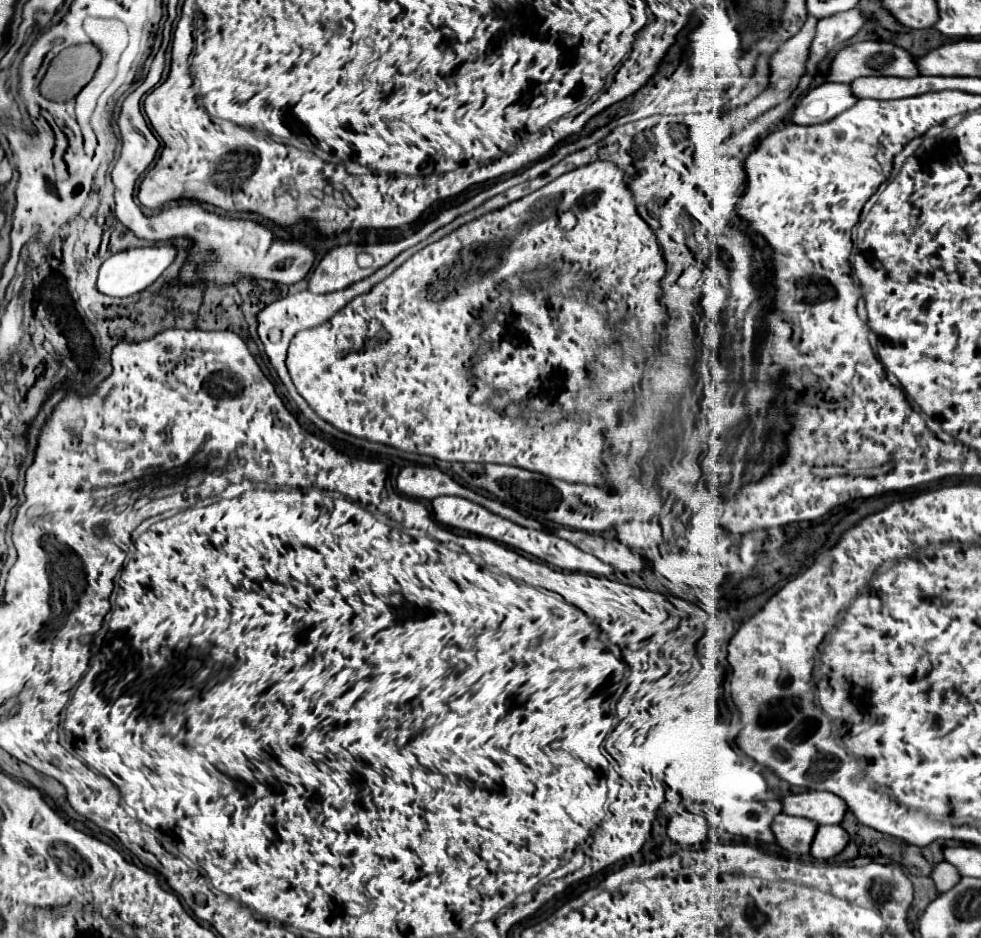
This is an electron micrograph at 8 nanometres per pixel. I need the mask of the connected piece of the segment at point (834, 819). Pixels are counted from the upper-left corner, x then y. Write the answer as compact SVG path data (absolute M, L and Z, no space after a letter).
M801 792L783 798L783 812L803 816L817 824L841 824L849 806L831 792Z

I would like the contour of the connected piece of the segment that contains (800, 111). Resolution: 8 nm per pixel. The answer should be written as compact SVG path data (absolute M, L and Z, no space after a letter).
M825 82L817 88L811 88L801 98L795 112L791 114L791 122L801 126L823 124L839 116L841 112L853 108L855 104L857 104L857 96L853 94L851 84Z

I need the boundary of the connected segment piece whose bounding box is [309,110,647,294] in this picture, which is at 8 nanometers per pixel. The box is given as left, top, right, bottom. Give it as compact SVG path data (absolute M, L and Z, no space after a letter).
M635 110L633 114L629 114L629 120L624 120L624 117L619 119L614 119L609 124L605 125L599 130L595 130L591 136L587 136L587 138L579 138L579 140L575 140L575 142L569 142L569 144L563 144L563 146L559 146L549 158L543 158L543 160L539 160L539 162L535 162L533 166L529 166L529 168L525 168L521 174L516 174L511 176L511 178L504 179L503 181L499 181L499 184L495 184L495 186L491 186L491 188L485 188L483 192L479 192L477 196L473 196L473 198L469 198L469 200L465 200L463 204L459 204L459 206L455 206L455 208L449 208L449 210L445 210L445 212L441 212L435 220L431 220L431 222L427 222L419 232L415 232L413 236L409 236L409 238L403 238L403 240L397 240L397 242L383 242L383 244L347 244L347 246L337 246L337 248L333 248L329 254L325 254L323 258L321 258L321 262L315 266L315 270L313 270L313 276L311 276L311 280L309 280L309 290L311 292L315 292L315 294L327 294L327 292L337 292L337 290L343 290L343 288L347 288L349 284L355 284L357 280L363 280L363 278L367 278L367 276L371 276L375 270L379 270L379 268L383 268L385 264L389 264L397 254L401 254L403 250L407 250L407 248L411 248L411 246L415 246L417 242L421 242L421 240L425 240L431 232L435 232L437 228L441 228L441 226L445 226L445 224L449 224L453 218L457 218L459 214L465 214L465 212L469 212L469 210L473 210L473 208L477 208L477 206L481 206L485 200L489 200L491 196L495 196L495 194L501 194L501 192L505 192L507 188L511 188L511 186L516 186L517 184L525 182L525 180L531 180L531 178L537 178L537 176L541 176L543 172L547 172L551 166L555 166L557 162L561 162L567 154L571 154L571 152L577 152L577 150L583 150L583 148L587 148L587 146L591 146L593 142L599 142L599 140L603 140L613 129L617 126L627 124L628 122L634 122L631 120L637 120L637 118L641 118L641 116L647 116L647 112L645 110Z

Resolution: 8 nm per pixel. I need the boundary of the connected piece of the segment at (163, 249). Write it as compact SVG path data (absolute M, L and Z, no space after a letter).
M173 244L143 246L143 248L131 248L131 250L117 252L103 262L103 266L99 270L97 288L99 288L99 292L103 292L107 296L117 296L117 298L137 294L137 292L145 290L147 286L151 286L163 274L163 270L175 260L177 252L179 252L177 246L173 246Z

